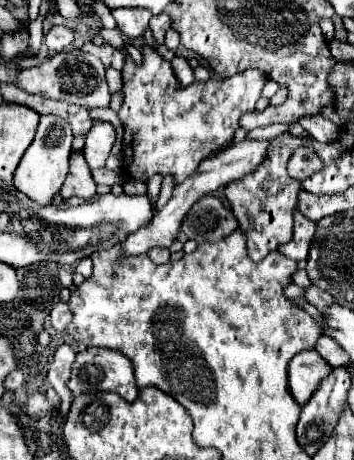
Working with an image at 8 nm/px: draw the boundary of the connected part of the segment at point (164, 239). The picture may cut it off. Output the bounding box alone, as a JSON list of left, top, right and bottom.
[124,140,268,256]

